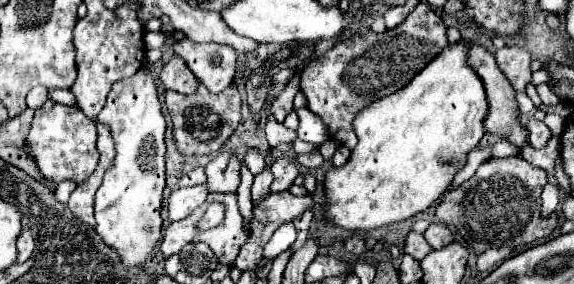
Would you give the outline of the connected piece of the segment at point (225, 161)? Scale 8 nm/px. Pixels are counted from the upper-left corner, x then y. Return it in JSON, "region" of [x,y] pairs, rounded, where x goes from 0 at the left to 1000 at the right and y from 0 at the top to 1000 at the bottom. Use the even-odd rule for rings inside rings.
{"region":[[[382,532],[357,581],[361,680],[409,680],[416,658],[420,567],[399,532]]]}

